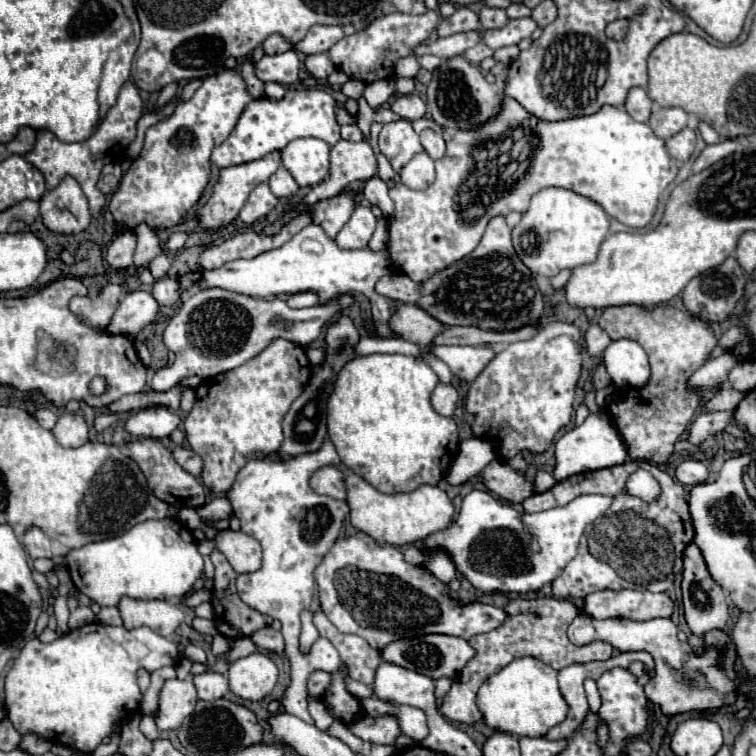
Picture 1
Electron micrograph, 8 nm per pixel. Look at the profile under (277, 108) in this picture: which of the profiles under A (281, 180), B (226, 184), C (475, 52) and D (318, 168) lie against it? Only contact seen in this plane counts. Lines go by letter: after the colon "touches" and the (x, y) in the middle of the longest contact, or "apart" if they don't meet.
A: apart
B: touches (250, 160)
C: apart
D: touches (307, 137)

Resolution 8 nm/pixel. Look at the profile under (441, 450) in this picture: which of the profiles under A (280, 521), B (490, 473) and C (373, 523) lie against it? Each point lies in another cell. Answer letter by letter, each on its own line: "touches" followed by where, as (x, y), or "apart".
A: touches (335, 450)
B: apart
C: touches (388, 492)

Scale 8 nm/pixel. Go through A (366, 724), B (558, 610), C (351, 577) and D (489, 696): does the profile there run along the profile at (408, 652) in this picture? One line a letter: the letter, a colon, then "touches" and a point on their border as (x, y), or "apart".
A: apart
B: touches (468, 660)
C: touches (424, 636)
D: apart

